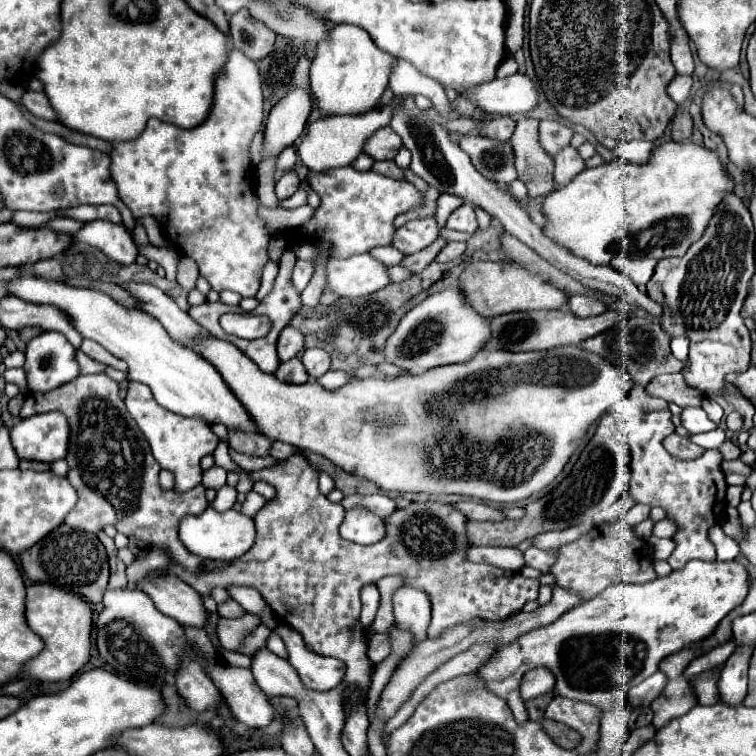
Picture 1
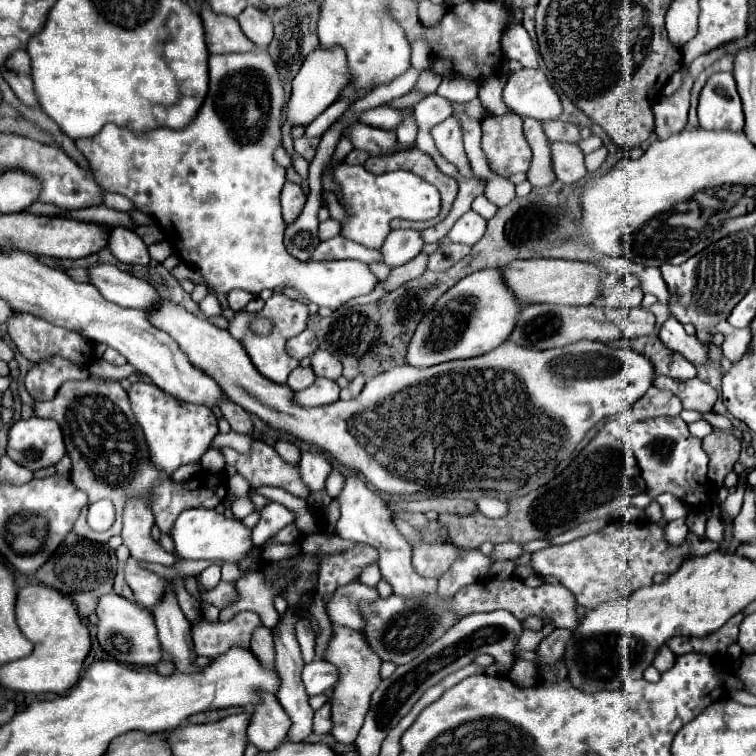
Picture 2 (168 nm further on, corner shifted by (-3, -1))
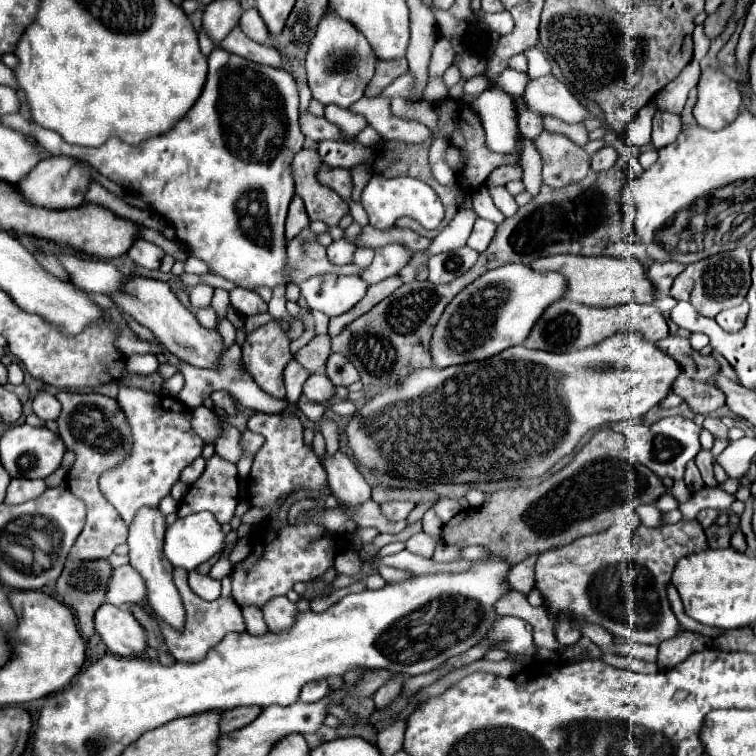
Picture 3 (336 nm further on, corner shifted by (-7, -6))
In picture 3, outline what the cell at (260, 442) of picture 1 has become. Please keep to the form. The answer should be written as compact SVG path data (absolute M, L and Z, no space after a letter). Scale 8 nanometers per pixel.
M214 391L214 393L210 395L210 399L214 401L216 407L224 409L228 415L234 415L236 407L234 407L234 399L232 399L232 395L230 395L228 391Z

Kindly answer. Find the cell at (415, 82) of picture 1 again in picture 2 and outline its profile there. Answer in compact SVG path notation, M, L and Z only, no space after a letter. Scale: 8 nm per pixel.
M446 76L436 90L438 96L448 98L451 102L465 103L478 97L478 86L472 78Z

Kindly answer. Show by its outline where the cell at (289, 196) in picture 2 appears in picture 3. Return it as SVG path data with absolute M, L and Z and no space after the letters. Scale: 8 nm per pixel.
M298 197L292 199L290 203L290 211L288 211L288 217L286 217L286 239L294 239L302 229L306 229L310 225L310 219L304 211L304 205Z

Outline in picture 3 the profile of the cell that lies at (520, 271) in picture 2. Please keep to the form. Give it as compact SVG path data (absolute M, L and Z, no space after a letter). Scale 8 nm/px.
M552 255L546 259L536 259L532 267L542 271L560 271L568 279L568 299L574 299L576 303L592 305L592 307L612 307L612 303L606 301L618 301L614 305L624 303L652 303L656 301L656 289L646 273L646 267L632 255L626 259L618 257L584 257L584 255Z

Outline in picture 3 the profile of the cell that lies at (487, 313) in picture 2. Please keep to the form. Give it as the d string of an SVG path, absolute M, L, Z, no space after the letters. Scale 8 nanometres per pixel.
M510 263L484 273L444 309L434 335L432 359L438 369L490 359L508 347L522 345L540 315L566 293L566 279L556 271L536 271L524 263Z

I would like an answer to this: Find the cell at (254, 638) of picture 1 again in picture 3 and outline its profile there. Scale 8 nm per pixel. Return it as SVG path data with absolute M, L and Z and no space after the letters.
M174 567L174 583L180 591L180 597L182 597L182 603L184 603L184 609L186 609L186 621L184 621L184 629L180 633L180 629L172 629L168 623L164 623L150 607L148 601L140 601L136 603L136 607L144 609L150 617L154 617L160 625L160 631L162 631L162 637L164 637L164 643L170 651L170 655L176 659L176 661L200 661L204 657L204 653L214 647L216 643L220 643L220 639L228 633L228 631L244 631L246 625L244 625L244 617L242 617L242 611L240 607L236 605L236 601L230 597L230 599L218 599L218 601L204 601L200 597L196 597L194 591L190 591L188 583L186 583L186 575L188 571L180 569L180 567Z

